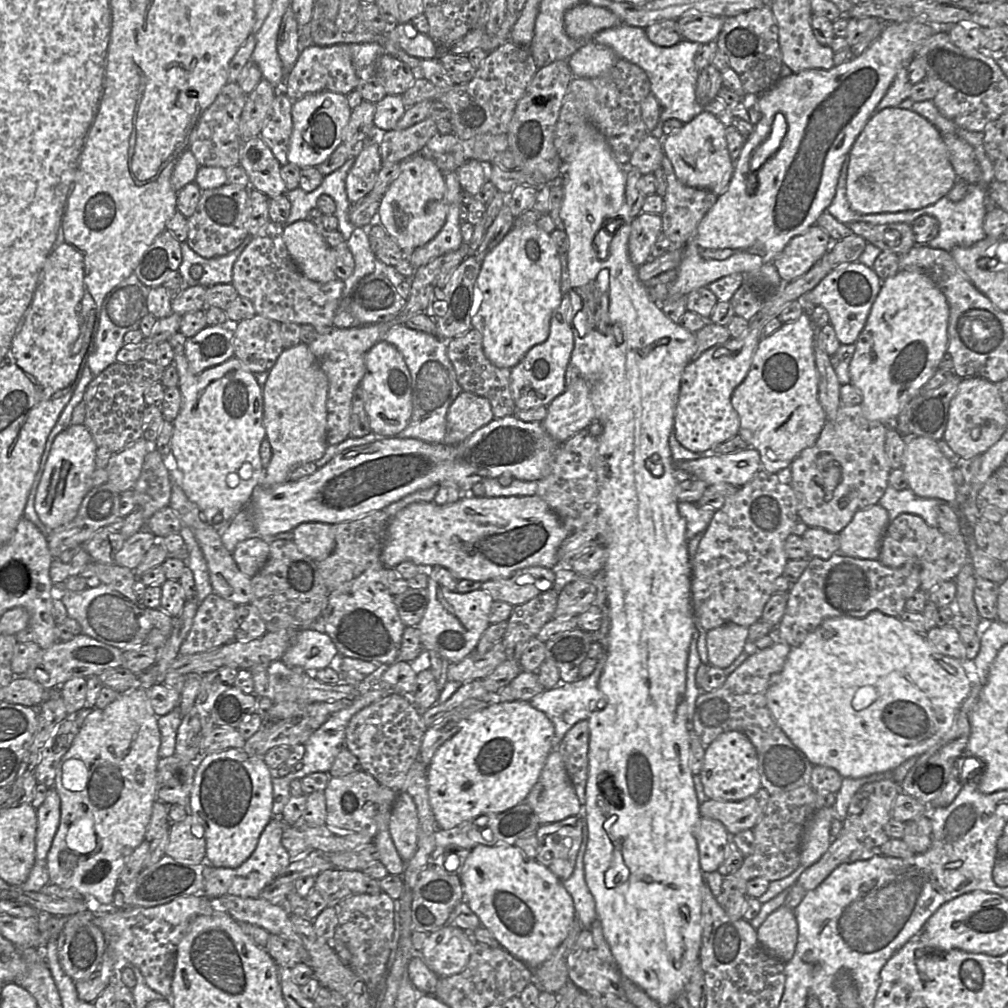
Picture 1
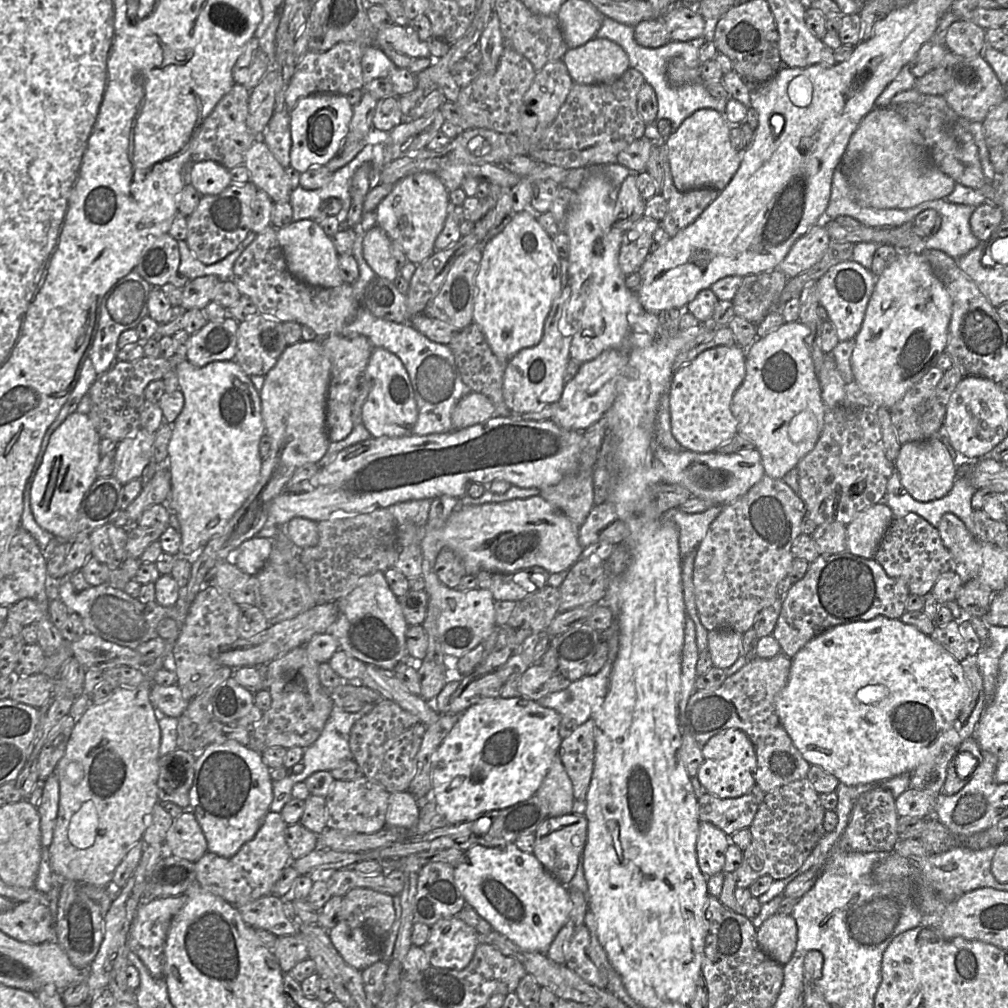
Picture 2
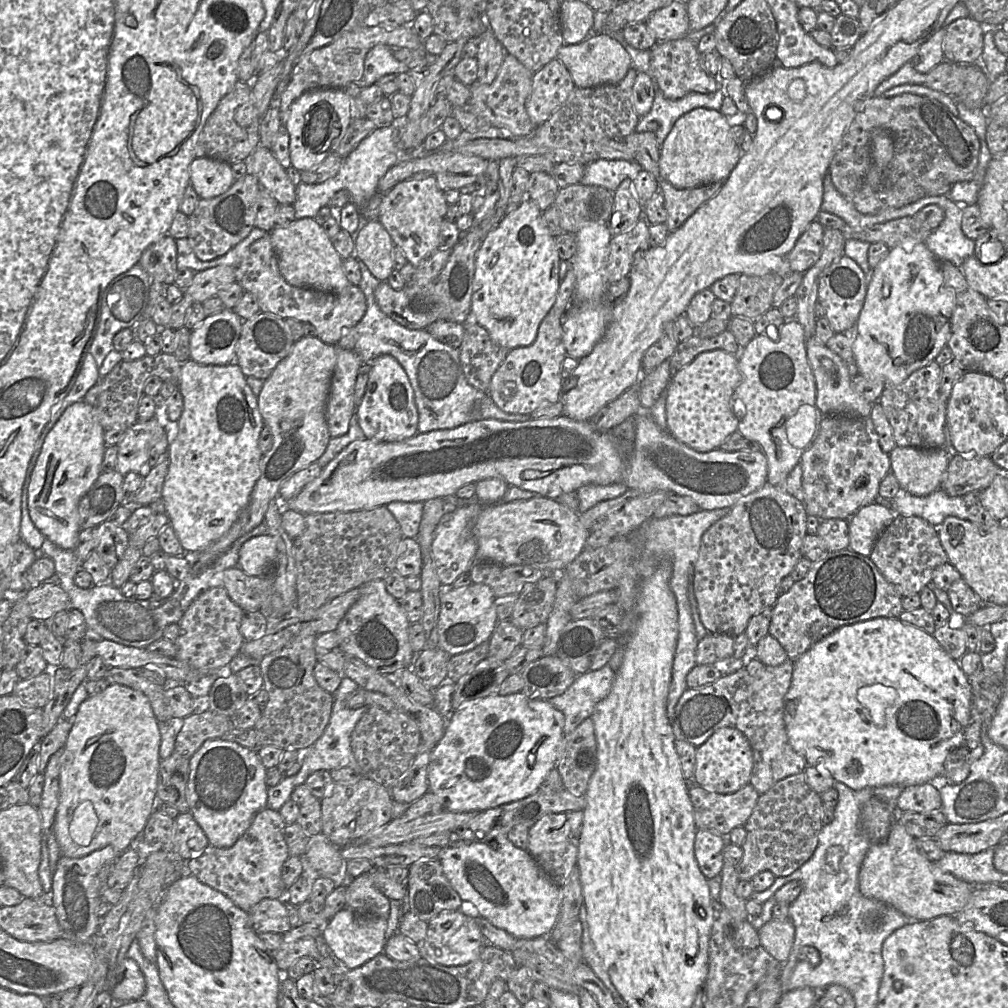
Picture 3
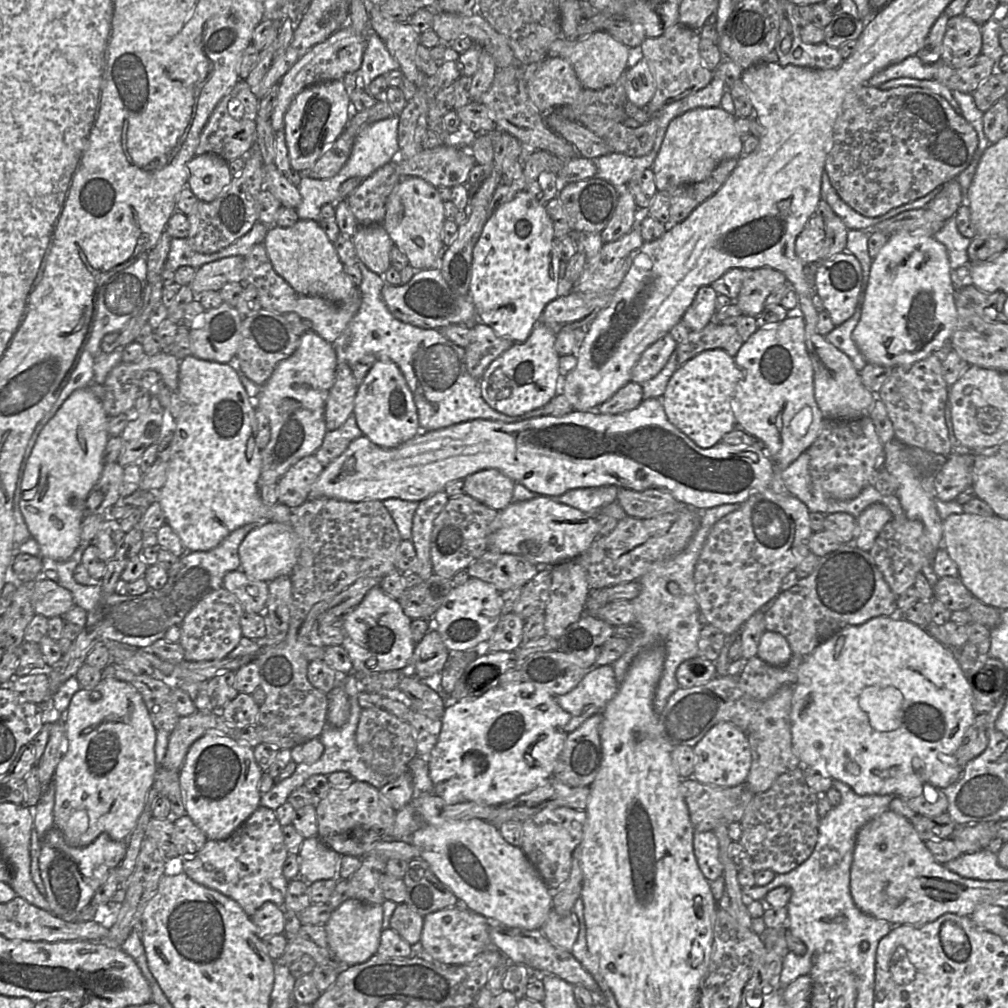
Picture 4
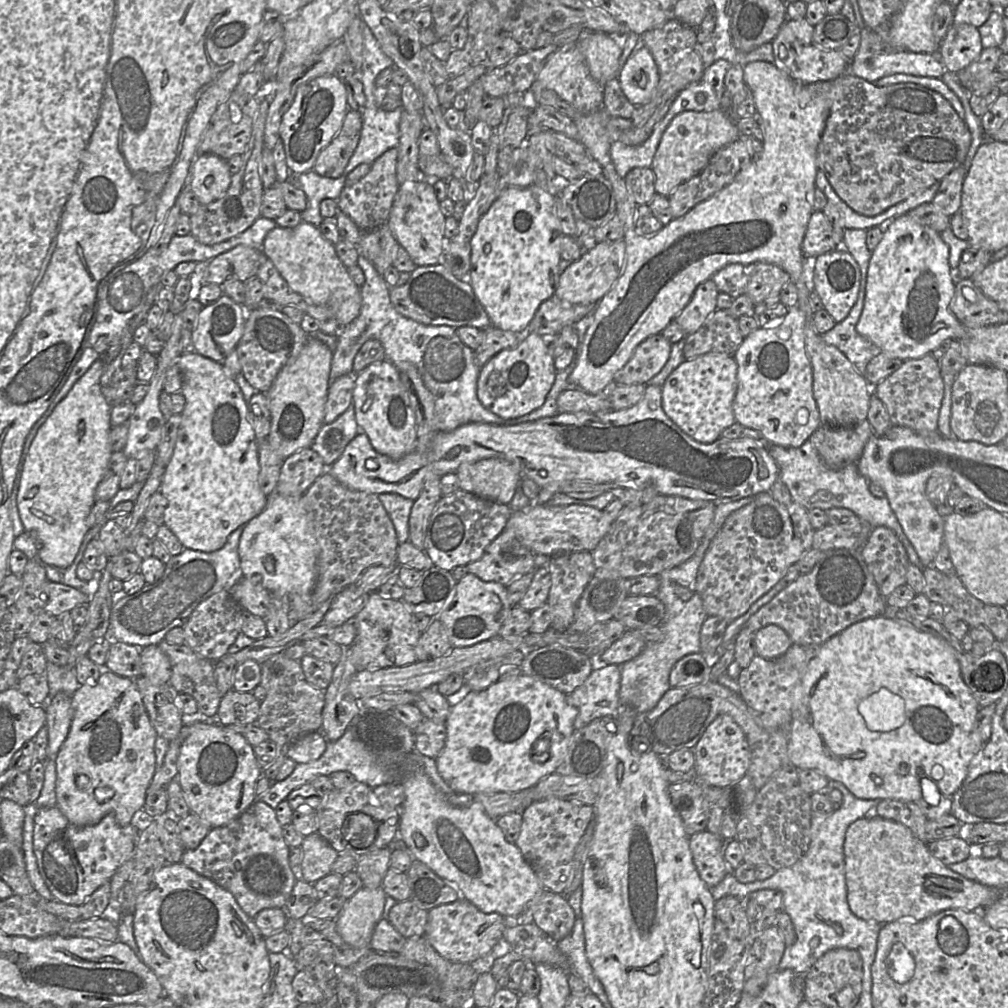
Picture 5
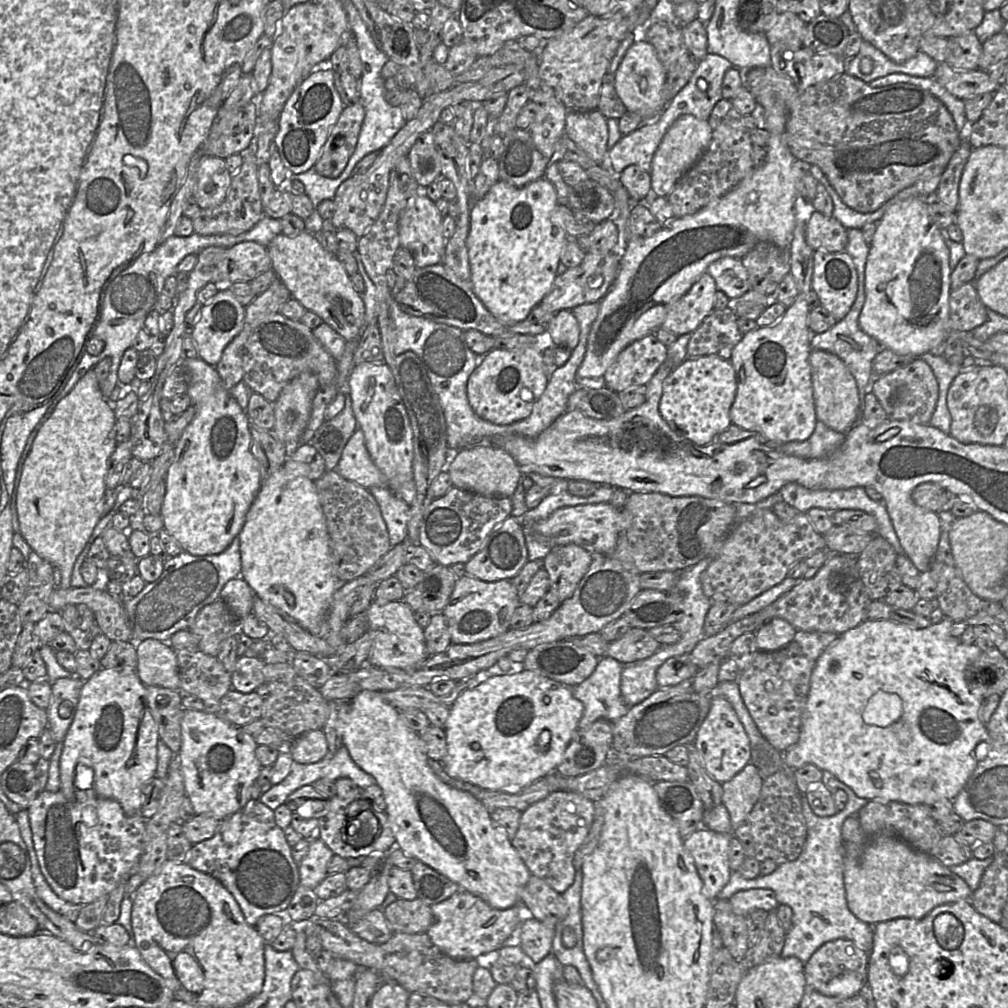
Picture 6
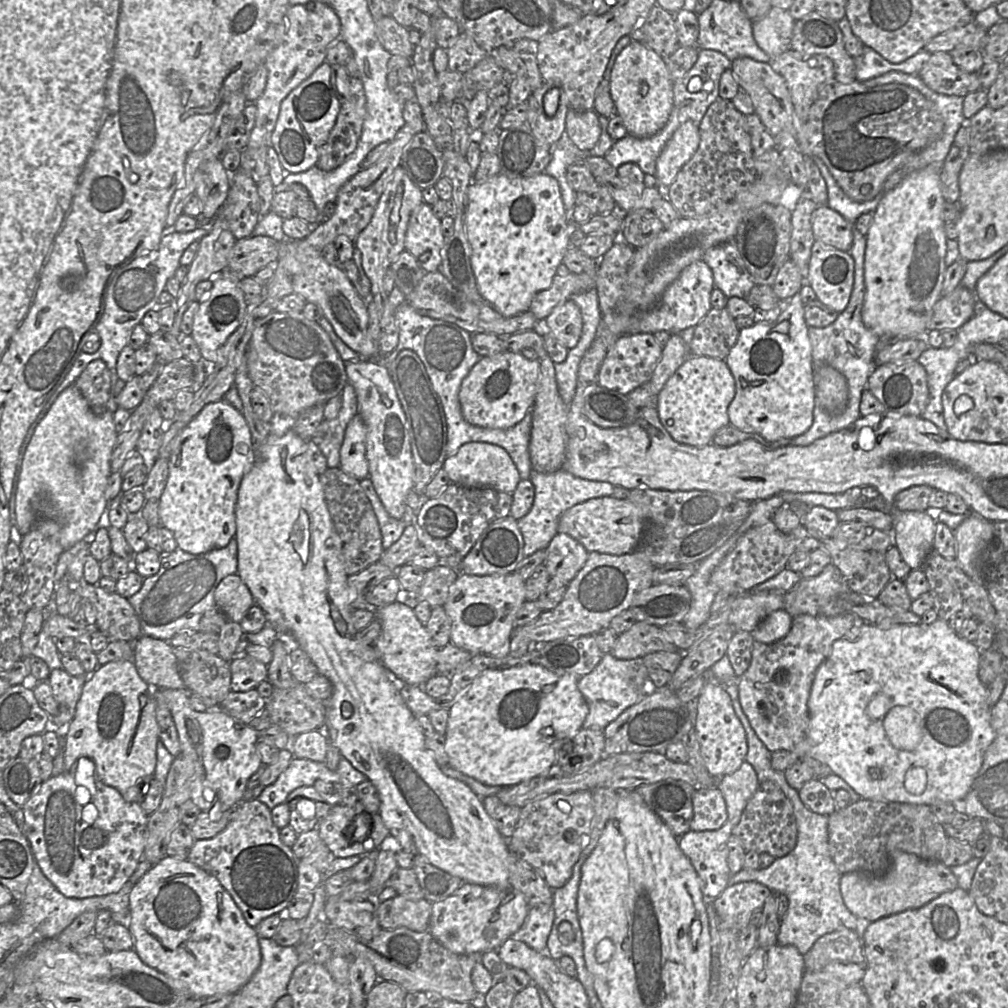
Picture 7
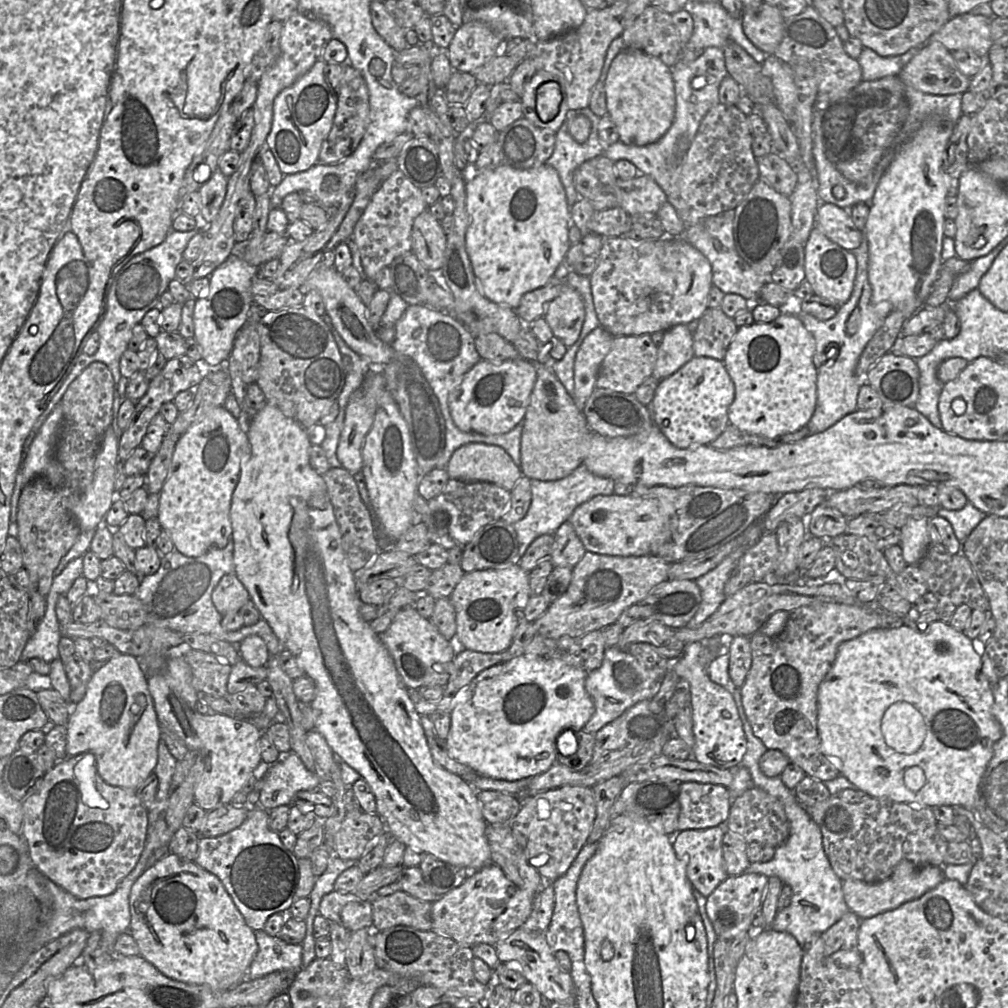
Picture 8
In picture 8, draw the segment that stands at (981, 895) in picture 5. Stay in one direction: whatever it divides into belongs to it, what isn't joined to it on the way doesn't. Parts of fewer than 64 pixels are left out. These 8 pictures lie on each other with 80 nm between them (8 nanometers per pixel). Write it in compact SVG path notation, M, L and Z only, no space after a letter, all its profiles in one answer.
M902 860L888 879L874 884L858 880L844 880L842 891L849 910L854 912L860 919L867 919L920 898L945 879L943 867L941 866L917 867L909 860Z

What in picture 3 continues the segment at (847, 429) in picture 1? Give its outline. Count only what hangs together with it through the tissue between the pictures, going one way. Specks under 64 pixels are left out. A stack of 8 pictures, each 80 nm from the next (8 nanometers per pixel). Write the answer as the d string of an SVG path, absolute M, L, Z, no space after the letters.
M823 416L818 435L811 447L802 454L800 464L804 490L803 504L807 511L807 517L808 515L816 516L821 521L828 519L849 520L860 508L877 501L880 482L891 472L889 454L881 449L878 435L869 416Z

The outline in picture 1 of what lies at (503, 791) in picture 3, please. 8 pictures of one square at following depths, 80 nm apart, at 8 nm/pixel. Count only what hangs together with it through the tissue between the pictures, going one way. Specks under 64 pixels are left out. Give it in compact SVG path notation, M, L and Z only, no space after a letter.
M529 701L491 702L485 709L464 720L458 732L437 749L427 769L429 802L438 828L449 830L463 822L473 821L481 815L502 813L524 802L536 784L548 755L554 749L554 733L554 725L551 720L543 712L534 708Z

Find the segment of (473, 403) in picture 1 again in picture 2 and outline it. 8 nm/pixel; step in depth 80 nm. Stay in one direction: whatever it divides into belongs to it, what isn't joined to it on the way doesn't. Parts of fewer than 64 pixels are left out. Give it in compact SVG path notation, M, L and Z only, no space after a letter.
M472 391L457 403L452 412L453 431L483 423L495 414L495 407L487 396Z

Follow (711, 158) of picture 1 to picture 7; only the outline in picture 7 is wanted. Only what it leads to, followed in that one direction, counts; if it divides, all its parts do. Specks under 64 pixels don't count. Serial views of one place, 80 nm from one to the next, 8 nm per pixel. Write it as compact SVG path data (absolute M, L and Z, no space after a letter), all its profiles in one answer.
M686 121L674 132L656 162L656 185L664 199L669 200L668 188L681 168L693 157L700 143L700 131L692 121Z

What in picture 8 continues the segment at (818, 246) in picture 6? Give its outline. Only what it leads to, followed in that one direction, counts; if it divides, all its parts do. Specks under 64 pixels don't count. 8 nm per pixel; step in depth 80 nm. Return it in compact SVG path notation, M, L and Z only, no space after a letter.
M821 204L815 216L815 227L829 240L847 251L859 247L864 237L852 221L848 211L833 204Z

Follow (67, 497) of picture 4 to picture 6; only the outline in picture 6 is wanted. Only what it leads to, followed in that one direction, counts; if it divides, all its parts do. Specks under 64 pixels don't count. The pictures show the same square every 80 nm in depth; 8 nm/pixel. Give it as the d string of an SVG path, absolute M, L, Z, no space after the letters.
M90 369L58 402L50 417L39 429L24 461L16 493L20 534L34 552L60 570L61 589L71 587L75 561L101 519L101 500L107 490L109 458L117 445L115 422L113 404L103 396L94 370Z

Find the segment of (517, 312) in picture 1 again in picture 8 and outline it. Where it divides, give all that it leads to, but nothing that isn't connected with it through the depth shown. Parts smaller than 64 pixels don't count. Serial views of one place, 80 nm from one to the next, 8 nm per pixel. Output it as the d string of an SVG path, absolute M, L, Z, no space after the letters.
M501 164L486 171L477 170L477 175L466 183L466 209L466 249L481 292L488 300L515 310L524 294L548 283L570 247L569 206L559 174L548 164L531 169Z

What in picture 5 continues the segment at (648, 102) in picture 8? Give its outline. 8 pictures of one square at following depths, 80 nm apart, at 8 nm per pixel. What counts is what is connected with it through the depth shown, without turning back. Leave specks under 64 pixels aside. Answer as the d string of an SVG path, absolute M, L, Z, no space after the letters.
M646 46L633 51L619 73L619 84L634 106L648 103L659 83L656 62Z

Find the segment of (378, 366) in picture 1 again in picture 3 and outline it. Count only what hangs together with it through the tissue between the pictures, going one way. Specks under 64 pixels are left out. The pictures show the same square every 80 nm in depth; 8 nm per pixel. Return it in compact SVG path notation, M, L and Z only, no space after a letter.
M380 355L371 362L365 394L355 419L366 439L378 442L397 442L418 433L418 410L414 391L401 364L391 355Z

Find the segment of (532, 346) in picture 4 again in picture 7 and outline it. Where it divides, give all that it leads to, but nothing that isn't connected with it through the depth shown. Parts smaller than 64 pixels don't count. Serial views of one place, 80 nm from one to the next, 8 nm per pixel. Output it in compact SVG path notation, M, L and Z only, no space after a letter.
M505 351L481 357L463 380L459 400L462 415L472 425L490 429L508 429L532 410L539 387L540 360Z

